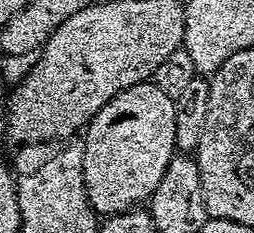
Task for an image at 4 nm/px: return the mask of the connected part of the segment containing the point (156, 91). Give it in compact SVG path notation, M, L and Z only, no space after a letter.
M145 81L143 83L135 83L132 87L128 87L122 93L118 93L101 111L92 118L91 123L86 128L86 136L88 140L83 140L84 148L84 184L86 185L86 193L93 211L97 216L107 217L110 215L120 215L124 211L131 211L139 208L141 205L147 204L152 198L154 189L158 189L158 181L162 181L162 177L166 173L166 169L170 165L173 155L177 154L175 145L175 105L174 100L166 93L162 93L162 89L156 87L155 82Z

